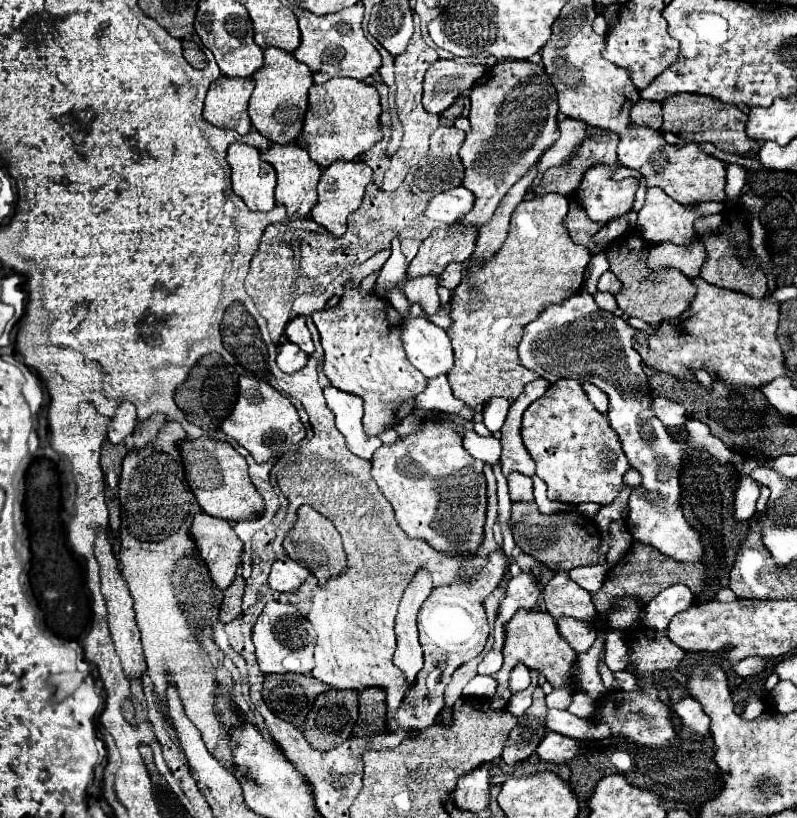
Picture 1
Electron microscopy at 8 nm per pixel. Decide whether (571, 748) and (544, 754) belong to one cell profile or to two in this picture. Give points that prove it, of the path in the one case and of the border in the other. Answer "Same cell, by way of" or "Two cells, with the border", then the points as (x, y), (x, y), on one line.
Same cell, by way of (558, 749)

